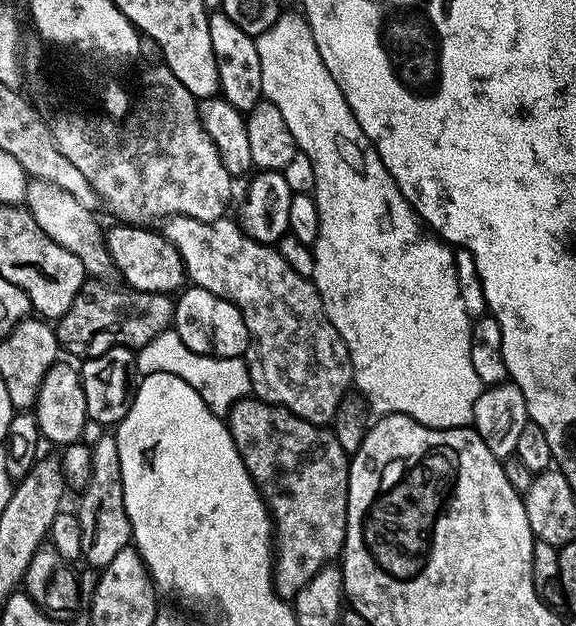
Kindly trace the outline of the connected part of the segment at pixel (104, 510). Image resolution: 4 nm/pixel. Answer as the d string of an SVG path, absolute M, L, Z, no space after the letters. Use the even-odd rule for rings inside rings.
M108 434L108 436L98 437L96 444L91 445L91 450L90 482L81 491L82 498L79 506L76 506L76 513L79 518L79 526L82 528L81 559L89 568L102 569L110 566L110 561L118 555L118 550L129 547L132 527L124 505L122 466L118 462L118 446L115 435Z

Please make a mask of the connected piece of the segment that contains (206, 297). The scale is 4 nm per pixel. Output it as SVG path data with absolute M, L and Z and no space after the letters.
M195 286L185 287L175 297L174 331L186 346L190 346L190 350L198 354L243 357L248 350L248 331L240 311L230 301Z

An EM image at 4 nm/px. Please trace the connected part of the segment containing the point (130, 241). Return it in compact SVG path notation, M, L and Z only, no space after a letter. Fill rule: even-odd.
M123 222L115 225L117 228L107 229L106 243L108 253L112 259L115 271L124 275L123 282L129 289L138 292L158 292L165 294L176 294L185 287L186 273L184 263L178 254L178 250L159 231L151 232L153 229L148 226L133 226Z

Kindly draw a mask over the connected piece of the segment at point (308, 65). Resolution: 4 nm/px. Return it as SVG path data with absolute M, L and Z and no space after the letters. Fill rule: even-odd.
M281 11L279 18L261 36L255 37L258 50L258 62L262 66L262 96L265 101L273 103L282 114L282 119L289 127L290 134L297 149L310 158L314 180L312 192L317 210L318 232L312 250L312 285L318 290L320 301L324 307L326 318L331 322L337 336L341 336L348 348L348 357L352 363L352 378L354 388L362 397L365 405L373 413L380 416L402 414L414 418L422 426L431 428L467 428L472 424L472 407L480 397L482 385L478 374L474 374L474 366L470 363L470 338L472 337L473 321L470 319L460 297L460 283L456 277L456 258L453 249L435 235L420 233L422 221L416 212L408 205L408 199L398 190L394 178L380 161L380 156L374 150L372 143L366 138L364 131L353 118L346 98L338 90L334 78L330 78L330 70L322 62L322 54L318 54L318 46L314 46L314 34L310 30L308 20L299 11Z

